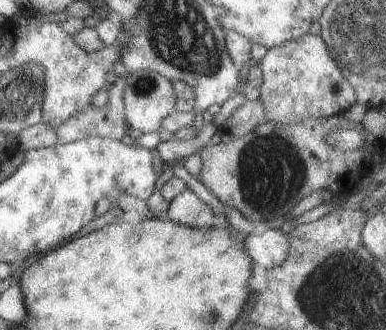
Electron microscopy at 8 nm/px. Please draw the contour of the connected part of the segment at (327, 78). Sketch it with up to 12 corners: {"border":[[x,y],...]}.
{"border":[[321,36],[267,48],[265,121],[343,114],[351,85]]}

